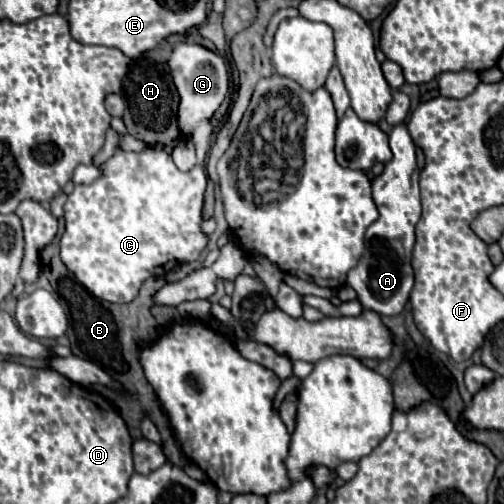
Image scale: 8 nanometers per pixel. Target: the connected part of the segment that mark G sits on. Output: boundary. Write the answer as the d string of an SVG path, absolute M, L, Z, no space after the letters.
M177 43L171 51L171 57L167 61L169 75L173 79L173 85L179 93L179 111L177 111L177 127L183 137L191 137L191 133L197 129L197 125L205 119L211 119L213 113L219 109L223 99L229 93L229 69L221 55L191 43Z

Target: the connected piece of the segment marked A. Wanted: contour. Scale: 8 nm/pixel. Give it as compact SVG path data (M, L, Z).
M395 125L389 133L393 159L371 183L373 201L379 209L379 219L365 233L365 253L359 263L347 273L347 285L357 293L357 301L365 311L379 315L399 315L413 289L411 249L415 243L415 223L421 217L419 199L419 169L415 161L415 145L405 125Z

